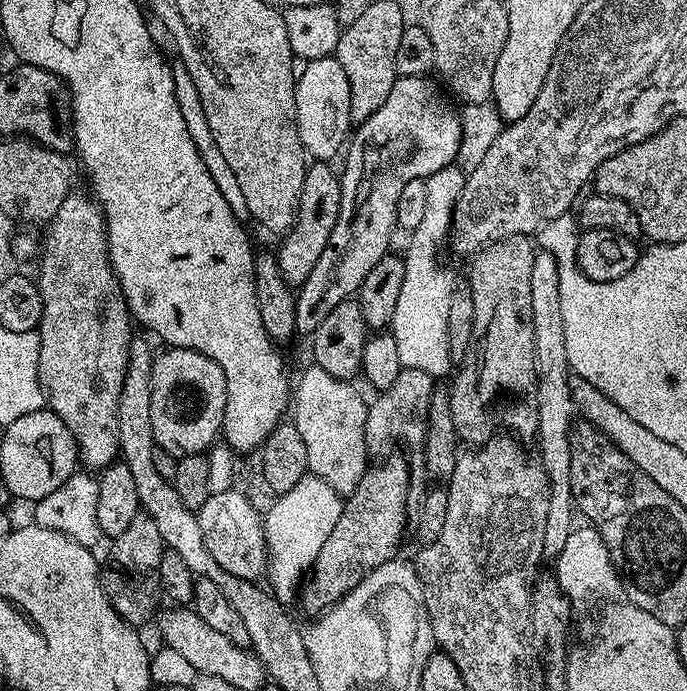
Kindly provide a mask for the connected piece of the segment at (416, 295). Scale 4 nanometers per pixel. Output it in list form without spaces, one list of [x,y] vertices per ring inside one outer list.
[[[458,162],[439,167],[430,174],[430,194],[426,198],[426,210],[421,223],[411,229],[412,241],[408,253],[403,253],[404,281],[398,294],[398,306],[390,325],[398,346],[401,368],[423,368],[434,378],[451,373],[454,363],[447,346],[447,323],[451,294],[454,289],[452,276],[436,261],[436,247],[445,247],[450,229],[458,223],[458,211],[463,207],[464,195],[468,192],[470,172]]]

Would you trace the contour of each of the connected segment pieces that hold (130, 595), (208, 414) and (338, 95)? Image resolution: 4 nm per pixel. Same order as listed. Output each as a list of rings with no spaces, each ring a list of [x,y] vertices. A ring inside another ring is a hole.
[[[141,510],[130,522],[130,527],[124,533],[115,538],[117,545],[122,545],[112,560],[124,572],[129,572],[132,577],[129,580],[120,580],[113,588],[107,589],[106,595],[112,602],[112,609],[119,614],[123,620],[133,626],[141,626],[156,612],[156,592],[161,591],[160,581],[153,574],[160,571],[160,556],[164,552],[164,539],[158,526],[154,526],[154,518],[150,518],[146,511]],[[152,572],[152,576],[150,575]]]
[[[169,347],[155,357],[152,362],[152,389],[150,390],[150,422],[154,422],[156,446],[164,447],[170,454],[181,456],[199,456],[213,447],[214,441],[221,435],[226,410],[226,378],[222,366],[206,354],[189,348]]]
[[[316,54],[309,59],[296,86],[296,125],[298,138],[308,151],[309,157],[328,158],[340,148],[346,137],[344,126],[344,100],[347,96],[346,74],[342,74],[342,66],[335,55]]]

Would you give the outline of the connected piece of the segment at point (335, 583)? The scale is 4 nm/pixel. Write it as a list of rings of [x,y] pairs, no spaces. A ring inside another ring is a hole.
[[[388,454],[364,471],[352,496],[344,500],[344,509],[334,522],[318,558],[312,563],[311,575],[303,581],[298,601],[311,614],[320,614],[332,607],[362,578],[366,578],[387,560],[397,559],[400,539],[404,536],[404,523],[409,523],[408,461],[403,455]],[[312,575],[316,576],[312,576]],[[309,579],[309,580],[308,580]]]

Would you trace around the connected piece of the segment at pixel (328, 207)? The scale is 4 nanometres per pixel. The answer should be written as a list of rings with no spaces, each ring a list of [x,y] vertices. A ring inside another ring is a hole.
[[[309,163],[306,174],[302,178],[302,186],[296,191],[296,202],[286,222],[289,232],[285,234],[284,241],[276,252],[276,261],[282,270],[282,278],[286,278],[286,282],[293,286],[300,286],[306,282],[310,270],[317,265],[322,250],[330,241],[332,223],[337,213],[338,176],[324,164],[327,163]]]

